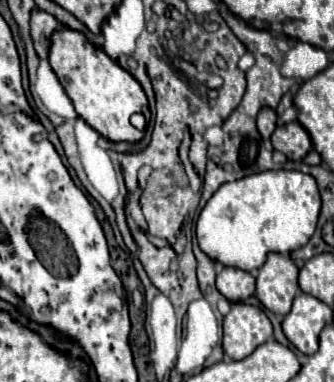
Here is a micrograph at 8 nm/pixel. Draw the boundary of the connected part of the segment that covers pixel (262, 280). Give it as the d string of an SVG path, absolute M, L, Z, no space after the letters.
M269 254L257 274L257 298L273 314L285 316L299 290L299 268L285 254Z

